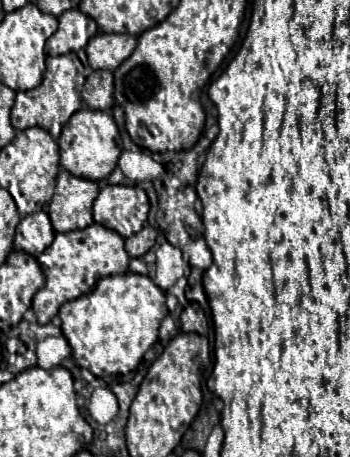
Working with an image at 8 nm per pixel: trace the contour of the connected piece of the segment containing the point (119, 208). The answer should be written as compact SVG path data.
M106 184L94 200L94 222L128 238L142 230L150 210L148 196L138 186Z

